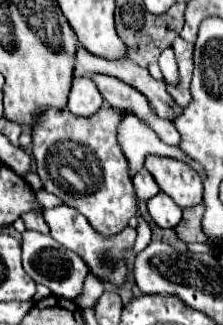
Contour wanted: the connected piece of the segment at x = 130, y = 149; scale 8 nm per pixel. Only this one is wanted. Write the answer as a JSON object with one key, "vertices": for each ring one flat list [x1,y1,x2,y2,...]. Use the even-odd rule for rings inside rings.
{"vertices":[[127,114,127,118,123,118,123,122,119,124,119,128,117,128,117,142,119,142,119,146,121,146,121,150,123,150,125,158,127,158,129,176,131,178,133,178,133,174,137,174,143,168,143,162,145,162,147,154,181,158,183,162,191,164,203,176,201,166,191,162,179,150,179,146,167,146,167,144,159,142,157,134,149,126,145,126,143,122,139,122,139,118,135,118,133,114]]}

